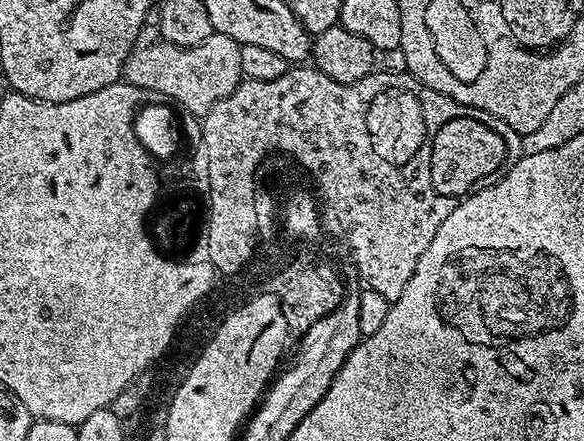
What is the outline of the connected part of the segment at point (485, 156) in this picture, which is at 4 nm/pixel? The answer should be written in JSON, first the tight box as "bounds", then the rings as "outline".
{"bounds":[428,115,507,196],"outline":[[[457,115],[454,121],[448,121],[433,132],[428,147],[431,157],[430,175],[434,189],[437,189],[440,196],[465,196],[482,178],[503,168],[507,160],[505,142],[491,124],[482,121]]]}

